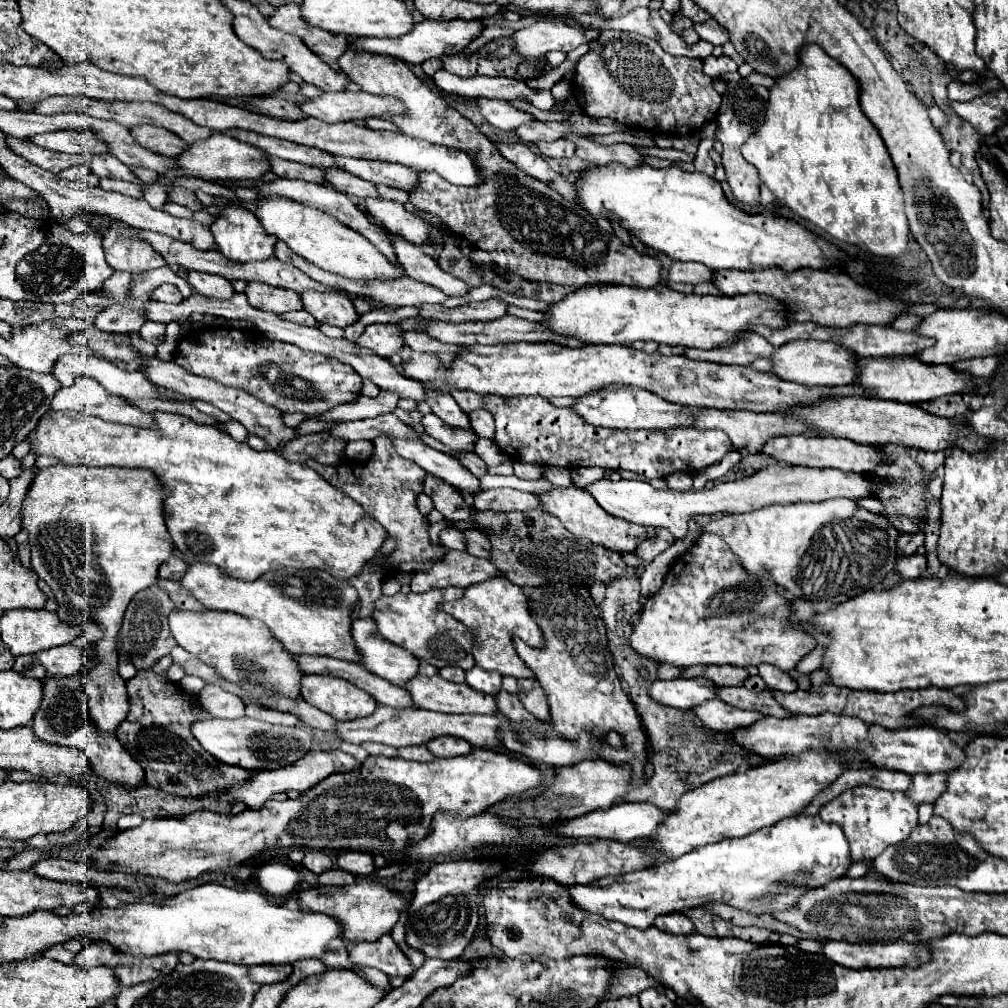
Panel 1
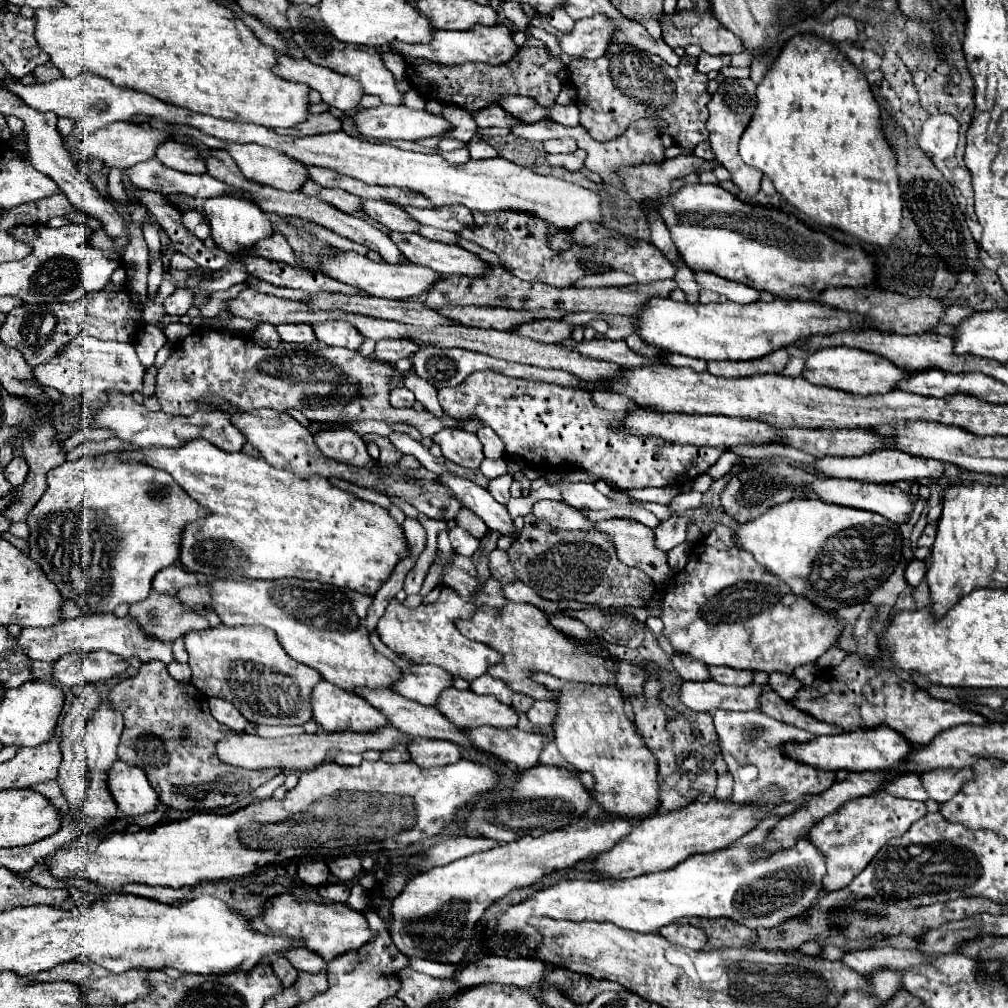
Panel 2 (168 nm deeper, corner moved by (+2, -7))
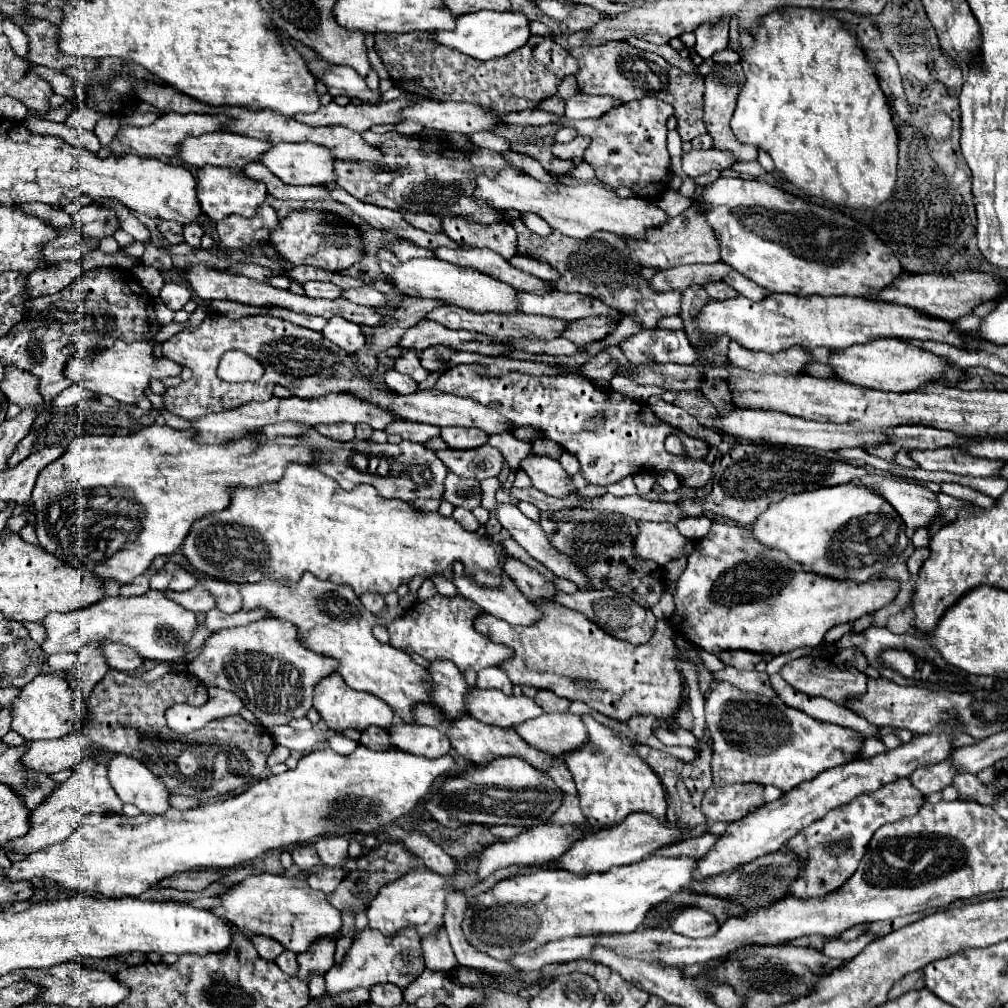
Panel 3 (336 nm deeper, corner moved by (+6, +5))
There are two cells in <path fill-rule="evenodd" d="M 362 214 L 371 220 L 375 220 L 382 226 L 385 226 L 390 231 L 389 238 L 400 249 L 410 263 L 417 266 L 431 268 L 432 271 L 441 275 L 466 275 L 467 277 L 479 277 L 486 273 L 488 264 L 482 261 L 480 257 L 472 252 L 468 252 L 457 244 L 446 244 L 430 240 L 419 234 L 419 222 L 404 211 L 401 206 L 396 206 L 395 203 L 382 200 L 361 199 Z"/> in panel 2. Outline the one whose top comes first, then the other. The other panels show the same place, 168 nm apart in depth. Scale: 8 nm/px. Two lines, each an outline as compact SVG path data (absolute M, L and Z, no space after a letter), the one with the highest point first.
M361 199L362 214L375 220L390 232L419 233L419 222L395 203L382 200Z
M390 232L389 238L410 263L431 268L441 275L479 277L486 273L488 264L457 244L437 242L419 233Z

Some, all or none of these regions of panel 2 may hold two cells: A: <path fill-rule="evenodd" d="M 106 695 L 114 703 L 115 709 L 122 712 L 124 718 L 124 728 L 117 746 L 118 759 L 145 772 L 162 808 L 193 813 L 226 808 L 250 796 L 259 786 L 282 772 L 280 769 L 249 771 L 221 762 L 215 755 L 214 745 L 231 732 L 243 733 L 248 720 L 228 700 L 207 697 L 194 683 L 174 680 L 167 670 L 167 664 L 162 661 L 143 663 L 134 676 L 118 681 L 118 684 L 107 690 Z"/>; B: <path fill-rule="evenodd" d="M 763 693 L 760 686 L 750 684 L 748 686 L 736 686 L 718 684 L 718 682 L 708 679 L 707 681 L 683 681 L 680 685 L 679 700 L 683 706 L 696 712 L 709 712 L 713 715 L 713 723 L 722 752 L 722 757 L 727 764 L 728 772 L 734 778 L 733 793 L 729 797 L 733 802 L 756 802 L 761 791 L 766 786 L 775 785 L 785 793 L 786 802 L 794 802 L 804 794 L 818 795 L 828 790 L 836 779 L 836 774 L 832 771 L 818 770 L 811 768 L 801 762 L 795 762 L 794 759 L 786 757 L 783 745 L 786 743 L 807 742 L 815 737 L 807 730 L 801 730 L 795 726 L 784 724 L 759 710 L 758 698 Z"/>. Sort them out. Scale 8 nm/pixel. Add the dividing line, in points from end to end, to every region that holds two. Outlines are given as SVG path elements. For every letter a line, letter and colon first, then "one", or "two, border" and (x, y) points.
A: two, border (208, 697), (207, 706), (209, 712), (232, 731)
B: two, border (758, 709), (731, 710), (717, 708), (712, 714)

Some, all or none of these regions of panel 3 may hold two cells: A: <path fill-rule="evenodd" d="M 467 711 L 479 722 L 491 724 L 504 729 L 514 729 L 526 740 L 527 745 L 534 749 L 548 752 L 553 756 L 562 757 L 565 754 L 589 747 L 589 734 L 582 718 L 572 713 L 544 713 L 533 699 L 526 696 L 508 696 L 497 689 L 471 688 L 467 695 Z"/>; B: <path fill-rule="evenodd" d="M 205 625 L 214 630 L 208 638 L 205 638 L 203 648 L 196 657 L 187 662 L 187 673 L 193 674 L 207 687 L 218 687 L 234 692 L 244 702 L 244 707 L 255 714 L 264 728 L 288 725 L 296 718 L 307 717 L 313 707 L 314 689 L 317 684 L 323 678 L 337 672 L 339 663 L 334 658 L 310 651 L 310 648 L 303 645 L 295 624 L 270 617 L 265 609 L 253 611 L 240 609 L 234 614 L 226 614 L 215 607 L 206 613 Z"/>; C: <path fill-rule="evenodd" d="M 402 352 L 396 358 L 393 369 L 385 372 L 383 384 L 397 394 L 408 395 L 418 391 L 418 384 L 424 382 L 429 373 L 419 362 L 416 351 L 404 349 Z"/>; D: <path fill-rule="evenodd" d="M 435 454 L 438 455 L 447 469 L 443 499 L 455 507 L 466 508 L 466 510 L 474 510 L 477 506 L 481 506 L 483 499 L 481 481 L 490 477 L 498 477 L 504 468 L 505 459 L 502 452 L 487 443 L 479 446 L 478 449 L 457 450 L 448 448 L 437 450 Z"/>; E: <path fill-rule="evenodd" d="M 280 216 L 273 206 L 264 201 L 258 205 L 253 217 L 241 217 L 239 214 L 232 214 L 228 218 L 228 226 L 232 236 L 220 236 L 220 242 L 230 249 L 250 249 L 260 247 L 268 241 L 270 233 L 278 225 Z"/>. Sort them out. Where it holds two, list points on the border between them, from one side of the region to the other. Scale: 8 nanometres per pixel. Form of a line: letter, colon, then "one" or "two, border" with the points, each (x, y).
A: two, border (545, 713), (538, 717), (526, 719), (514, 728)
B: two, border (269, 617), (264, 616), (238, 626), (223, 627), (219, 630), (214, 629)
C: two, border (392, 369), (405, 373), (419, 382)
D: two, border (447, 470), (449, 469), (459, 476), (473, 477), (480, 481)
E: one

